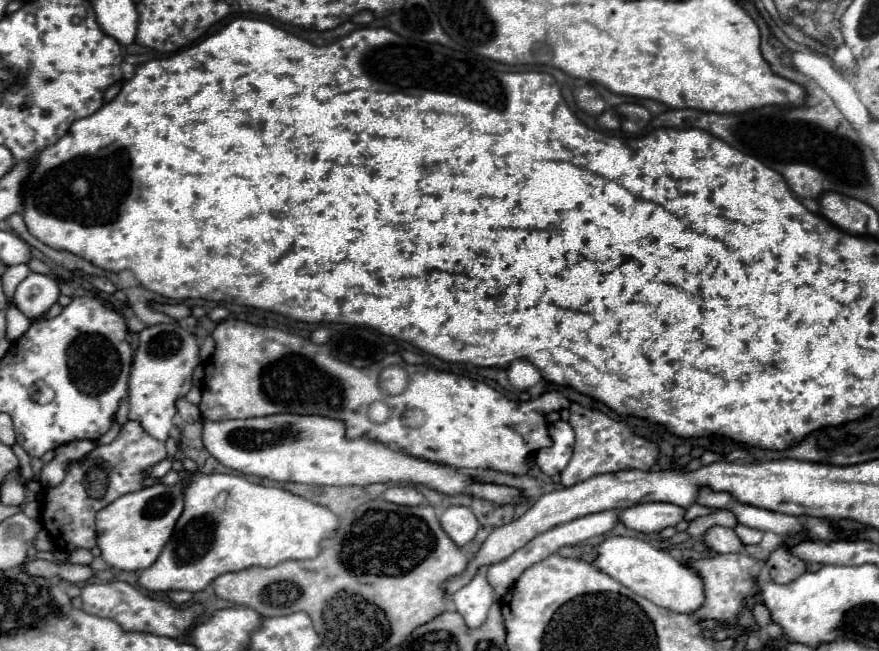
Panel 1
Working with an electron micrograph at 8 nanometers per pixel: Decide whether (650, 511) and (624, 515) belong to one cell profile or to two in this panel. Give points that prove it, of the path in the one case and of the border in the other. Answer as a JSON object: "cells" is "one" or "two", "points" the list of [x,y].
{"cells":"one","points":[[637,523]]}

